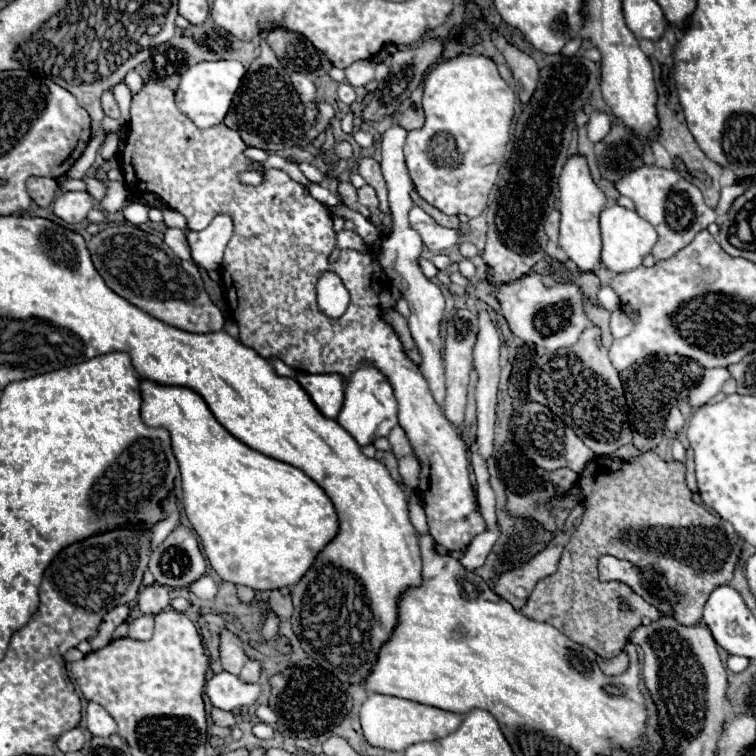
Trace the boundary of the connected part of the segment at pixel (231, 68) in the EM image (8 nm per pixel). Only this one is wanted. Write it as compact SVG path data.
M237 60L199 62L199 64L191 66L181 76L179 88L175 92L175 104L199 128L209 128L209 126L221 124L243 76L245 76L245 66L241 62L237 62Z

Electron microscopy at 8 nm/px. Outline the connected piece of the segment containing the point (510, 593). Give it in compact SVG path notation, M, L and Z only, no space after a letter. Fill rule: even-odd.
M579 504L571 510L571 514L565 520L563 530L559 530L553 536L553 540L547 544L547 548L543 552L539 552L533 560L529 560L521 568L509 570L499 576L499 580L495 582L495 592L501 598L505 598L515 610L521 610L527 604L527 598L533 592L533 586L541 578L547 578L549 574L555 572L563 546L571 538L571 532L575 530L575 526L581 522L581 516L583 516L583 504Z

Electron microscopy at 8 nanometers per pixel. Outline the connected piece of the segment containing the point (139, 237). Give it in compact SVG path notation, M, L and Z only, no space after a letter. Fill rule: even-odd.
M121 224L107 226L95 234L87 246L93 266L105 284L139 310L187 332L221 330L225 318L207 296L197 266L193 262L179 260L159 236L149 234L133 224Z

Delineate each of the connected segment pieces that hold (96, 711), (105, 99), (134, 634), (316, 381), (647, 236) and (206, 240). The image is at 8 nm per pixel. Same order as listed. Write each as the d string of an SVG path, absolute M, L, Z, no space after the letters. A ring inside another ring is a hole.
M95 702L87 706L87 728L93 736L111 736L117 732L115 720L107 714L107 710Z
M111 90L103 92L103 96L101 96L101 104L103 104L103 110L105 110L107 116L111 116L111 118L119 118L119 108L117 108L115 98L111 96Z
M139 616L129 624L129 638L133 640L149 640L153 634L153 618Z
M299 374L297 382L307 390L311 400L327 418L337 418L343 406L345 380L341 374Z
M615 204L601 212L599 222L601 222L601 240L603 240L601 264L609 272L621 274L621 272L635 270L643 262L643 256L649 254L653 244L657 242L655 228L647 220L643 220L635 210L627 210L627 208L621 208Z
M219 214L201 232L189 232L187 240L191 246L191 258L205 270L217 270L221 266L223 250L233 234L233 220L229 214Z

